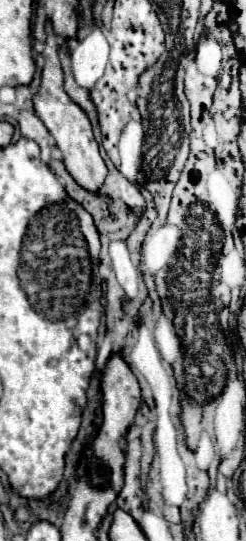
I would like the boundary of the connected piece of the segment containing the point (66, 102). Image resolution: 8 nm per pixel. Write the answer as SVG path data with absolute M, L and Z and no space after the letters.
M49 22L45 26L45 32L47 32L45 50L43 50L45 66L43 66L43 74L41 74L41 80L43 80L41 88L33 98L35 112L43 120L43 124L51 132L51 136L55 138L55 144L59 146L59 150L63 152L63 164L65 164L67 172L75 178L75 182L79 186L83 186L89 192L97 192L97 188L105 182L107 166L99 154L99 146L93 138L93 130L91 130L91 122L89 122L87 114L63 90L63 70L61 70L61 62L57 56L59 46L57 46L57 38L55 38L55 32Z

